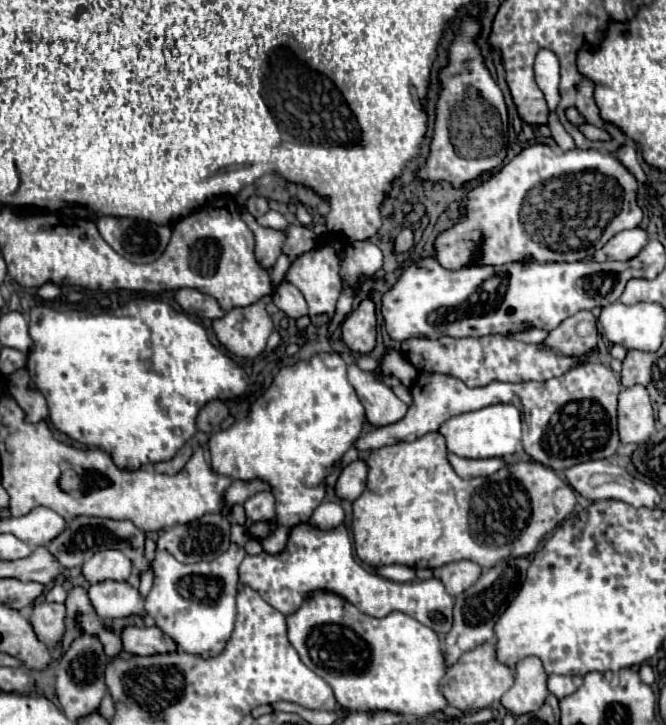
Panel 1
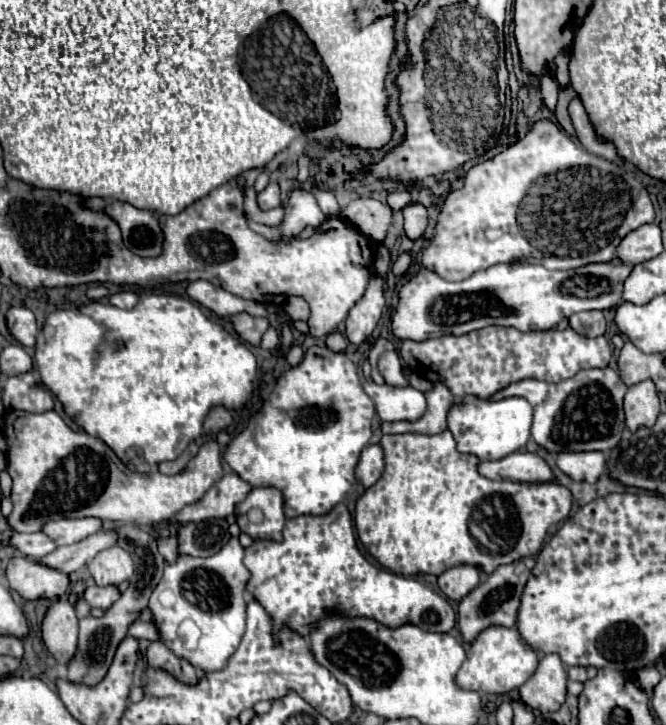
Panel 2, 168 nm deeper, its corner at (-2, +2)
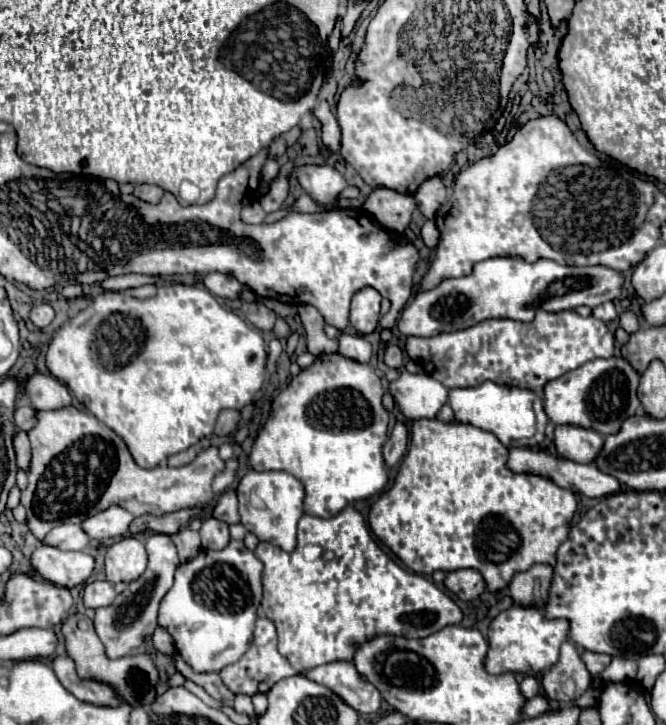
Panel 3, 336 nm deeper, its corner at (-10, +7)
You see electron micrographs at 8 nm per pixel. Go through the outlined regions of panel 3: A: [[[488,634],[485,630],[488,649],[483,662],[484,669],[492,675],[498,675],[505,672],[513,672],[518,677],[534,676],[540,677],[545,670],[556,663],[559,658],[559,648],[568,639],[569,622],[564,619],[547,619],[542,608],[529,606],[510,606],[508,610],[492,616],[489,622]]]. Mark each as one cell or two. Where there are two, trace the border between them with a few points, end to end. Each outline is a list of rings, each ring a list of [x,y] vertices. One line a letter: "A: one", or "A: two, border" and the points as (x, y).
A: one

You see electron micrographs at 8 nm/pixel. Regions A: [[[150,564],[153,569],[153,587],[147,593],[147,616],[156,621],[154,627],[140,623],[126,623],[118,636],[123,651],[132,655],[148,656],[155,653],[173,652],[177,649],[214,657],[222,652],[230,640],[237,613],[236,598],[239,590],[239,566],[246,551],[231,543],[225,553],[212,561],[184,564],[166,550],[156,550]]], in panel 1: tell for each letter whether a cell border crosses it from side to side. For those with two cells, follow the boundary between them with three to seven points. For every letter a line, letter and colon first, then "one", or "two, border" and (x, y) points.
A: two, border (156, 626), (168, 636), (178, 648)

